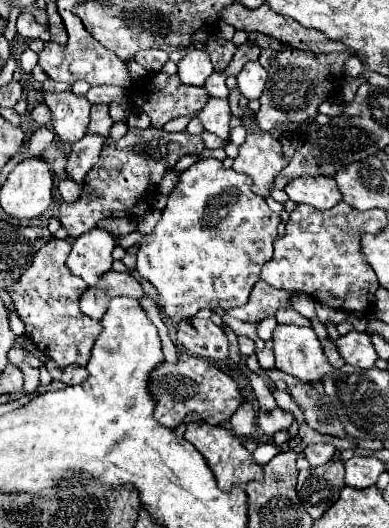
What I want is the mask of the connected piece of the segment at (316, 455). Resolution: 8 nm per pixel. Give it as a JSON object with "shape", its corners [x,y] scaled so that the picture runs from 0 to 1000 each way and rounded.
{"shape":[[[828,839],[828,843],[792,843],[792,847],[781,847],[781,866],[792,869],[792,877],[802,881],[802,884],[817,884],[817,881],[833,881],[833,877],[843,877],[848,869],[853,869],[853,862],[859,862],[859,847],[853,843],[843,843],[843,839]]]}

